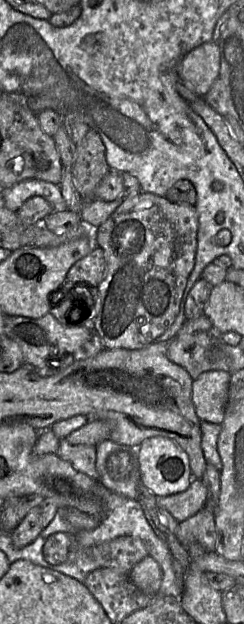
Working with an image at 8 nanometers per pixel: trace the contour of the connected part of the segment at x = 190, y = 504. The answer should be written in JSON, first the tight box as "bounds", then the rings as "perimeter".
{"bounds":[156,477,207,522],"perimeter":[[[194,477],[185,491],[169,496],[156,496],[156,504],[181,522],[206,506],[207,489],[201,479]]]}

